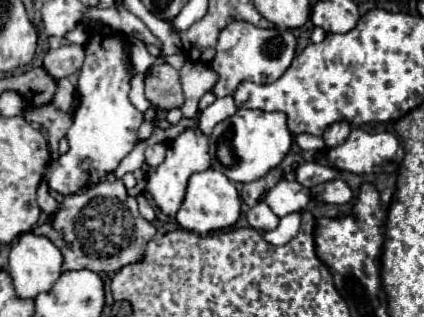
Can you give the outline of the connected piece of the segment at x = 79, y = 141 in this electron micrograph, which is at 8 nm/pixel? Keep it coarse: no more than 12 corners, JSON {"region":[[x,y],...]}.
{"region":[[123,36],[89,40],[49,190],[99,184],[135,148]]}

